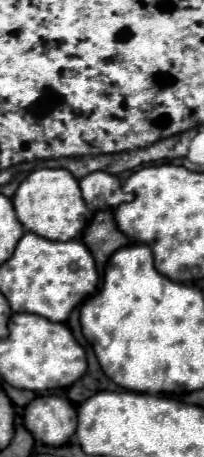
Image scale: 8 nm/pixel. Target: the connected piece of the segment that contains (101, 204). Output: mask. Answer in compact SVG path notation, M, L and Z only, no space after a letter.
M92 172L84 176L80 180L80 190L86 200L86 206L92 212L114 210L116 206L132 200L132 196L122 190L120 180L108 172Z

